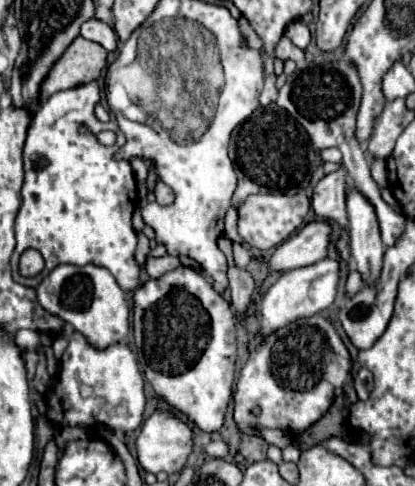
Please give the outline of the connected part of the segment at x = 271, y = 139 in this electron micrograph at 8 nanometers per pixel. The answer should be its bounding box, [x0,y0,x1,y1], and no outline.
[232,103,318,207]

